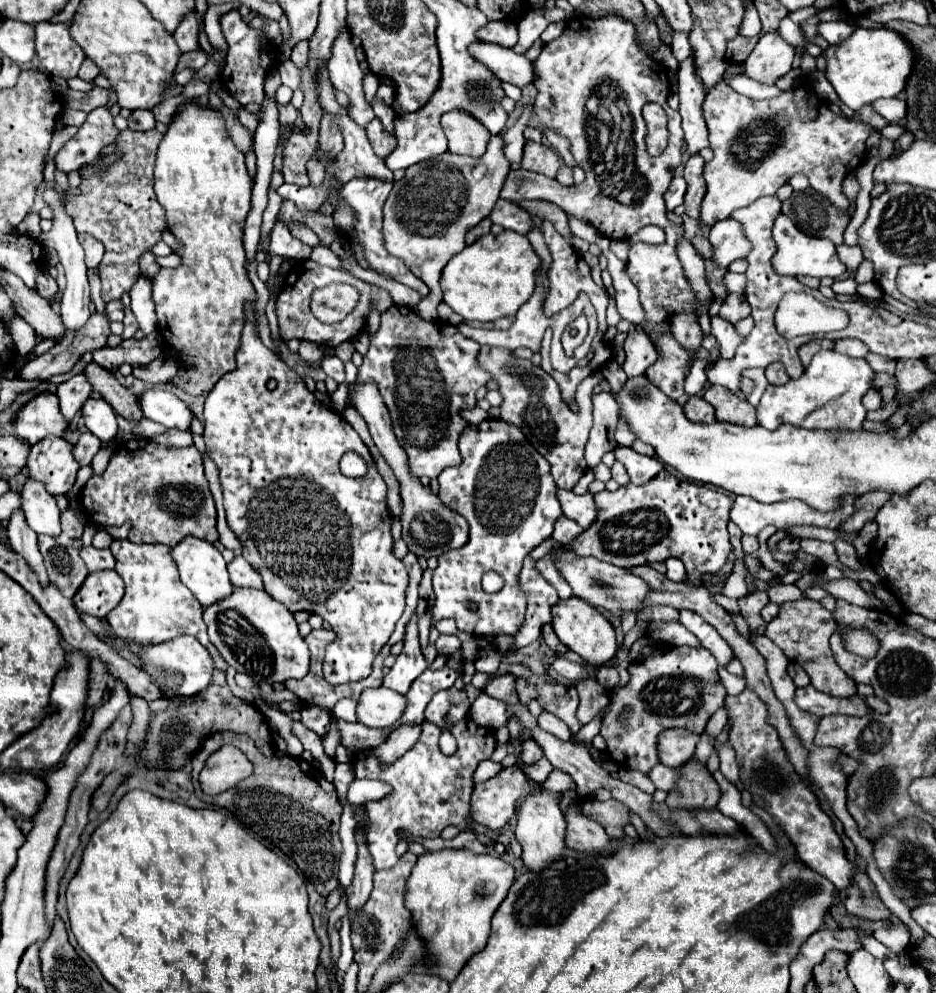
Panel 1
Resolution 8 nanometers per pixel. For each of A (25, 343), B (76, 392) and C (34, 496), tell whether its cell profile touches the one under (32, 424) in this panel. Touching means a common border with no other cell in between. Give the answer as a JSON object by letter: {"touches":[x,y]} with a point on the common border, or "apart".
{"A":"apart","B":{"touches":[59,408]},"C":"apart"}

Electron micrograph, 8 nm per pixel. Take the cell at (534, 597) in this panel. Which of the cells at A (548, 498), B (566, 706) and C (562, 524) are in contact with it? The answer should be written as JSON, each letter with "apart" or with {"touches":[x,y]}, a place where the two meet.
{"A":{"touches":[522,594]},"B":"apart","C":"apart"}

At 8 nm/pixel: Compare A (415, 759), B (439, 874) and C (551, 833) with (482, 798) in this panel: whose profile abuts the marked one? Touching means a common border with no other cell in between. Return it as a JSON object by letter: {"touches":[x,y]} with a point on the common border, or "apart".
{"A":{"touches":[469,799]},"B":"apart","C":{"touches":[521,799]}}

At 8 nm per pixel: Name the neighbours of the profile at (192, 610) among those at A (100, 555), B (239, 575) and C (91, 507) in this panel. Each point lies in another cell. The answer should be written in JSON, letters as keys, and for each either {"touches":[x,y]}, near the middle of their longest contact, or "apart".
{"A":{"touches":[114,557]},"B":"apart","C":{"touches":[149,543]}}

